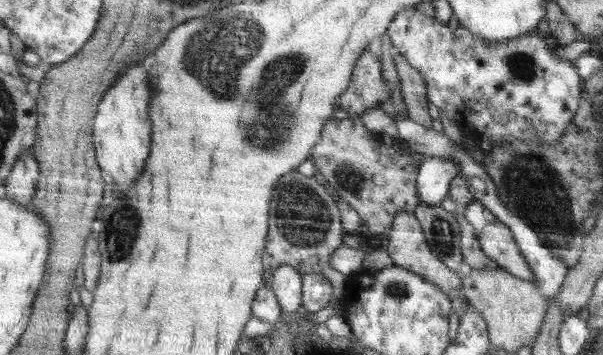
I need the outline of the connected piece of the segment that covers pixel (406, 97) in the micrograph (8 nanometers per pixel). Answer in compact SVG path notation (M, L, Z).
M395 53L393 61L395 61L399 81L401 81L401 95L403 95L403 103L405 103L405 111L407 111L405 117L409 121L423 125L425 129L431 129L435 113L429 107L425 79L421 77L421 73L415 67L411 67L407 63L407 59L403 55Z

